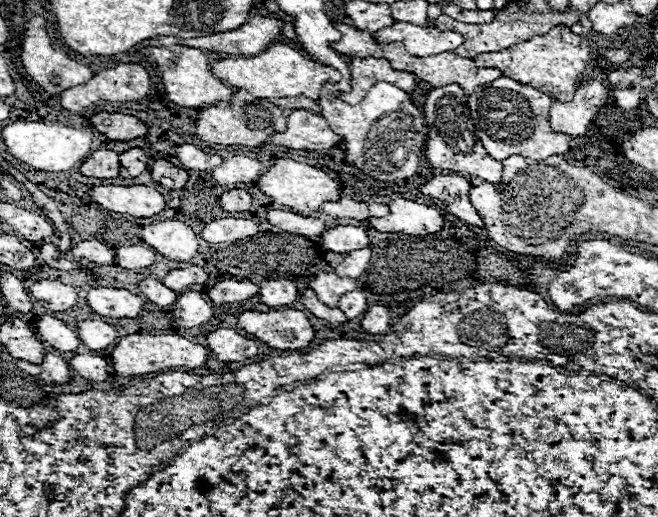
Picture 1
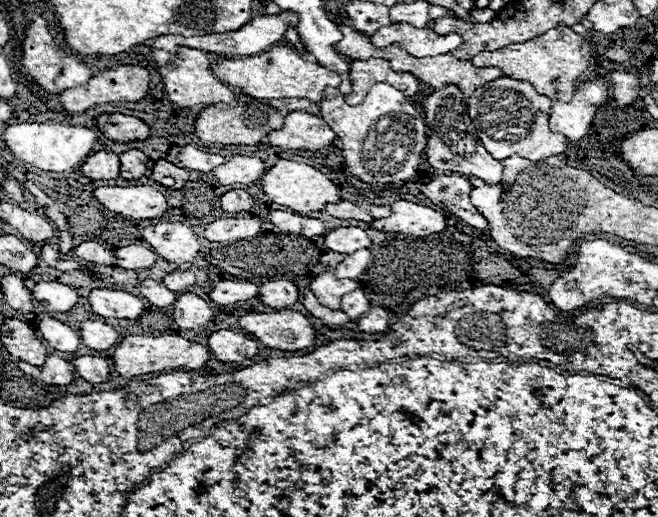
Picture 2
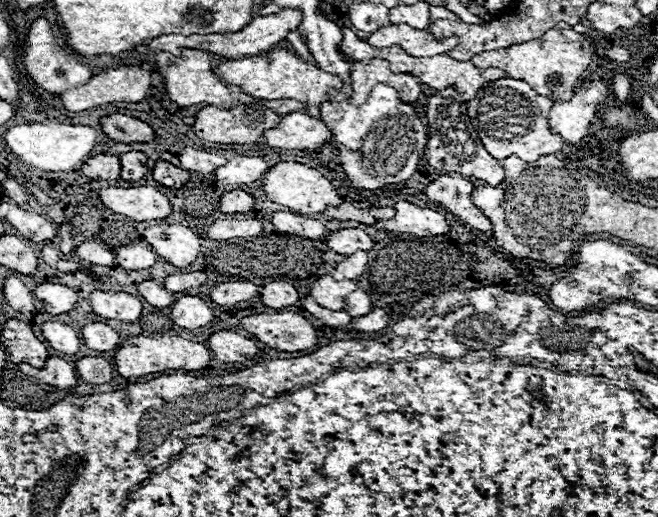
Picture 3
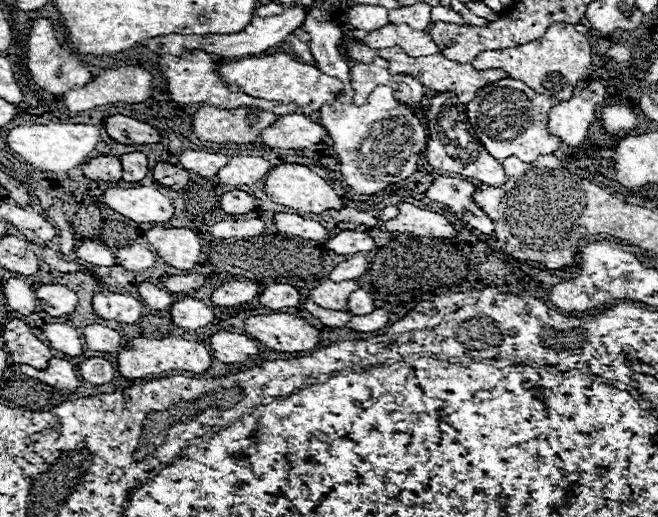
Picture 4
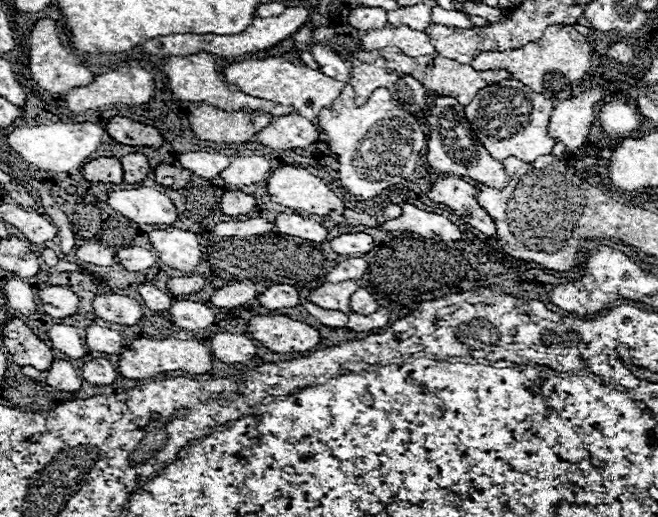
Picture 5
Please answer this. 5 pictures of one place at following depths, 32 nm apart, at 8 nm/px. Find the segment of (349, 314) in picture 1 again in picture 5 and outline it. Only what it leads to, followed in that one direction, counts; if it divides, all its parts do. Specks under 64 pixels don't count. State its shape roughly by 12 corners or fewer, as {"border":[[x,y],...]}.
{"border":[[358,288],[350,298],[354,314],[368,316],[378,310],[370,292]]}

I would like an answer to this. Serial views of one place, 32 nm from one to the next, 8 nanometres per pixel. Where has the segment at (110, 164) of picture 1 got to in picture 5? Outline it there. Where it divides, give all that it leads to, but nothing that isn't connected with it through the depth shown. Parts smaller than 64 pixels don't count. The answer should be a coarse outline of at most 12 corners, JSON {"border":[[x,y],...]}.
{"border":[[96,158],[82,166],[90,182],[122,182],[118,158]]}

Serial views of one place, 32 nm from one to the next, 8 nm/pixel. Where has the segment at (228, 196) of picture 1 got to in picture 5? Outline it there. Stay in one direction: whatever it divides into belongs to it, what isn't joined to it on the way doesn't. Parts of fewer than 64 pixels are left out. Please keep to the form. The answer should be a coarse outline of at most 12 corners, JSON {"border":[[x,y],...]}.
{"border":[[240,190],[222,196],[220,208],[226,216],[248,214],[254,196]]}

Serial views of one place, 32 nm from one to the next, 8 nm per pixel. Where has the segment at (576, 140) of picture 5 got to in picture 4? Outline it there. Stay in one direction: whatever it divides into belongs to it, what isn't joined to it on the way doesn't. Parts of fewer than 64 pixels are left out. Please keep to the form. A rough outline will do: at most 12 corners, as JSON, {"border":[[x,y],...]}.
{"border":[[590,82],[550,110],[548,130],[566,146],[588,136],[606,88]]}

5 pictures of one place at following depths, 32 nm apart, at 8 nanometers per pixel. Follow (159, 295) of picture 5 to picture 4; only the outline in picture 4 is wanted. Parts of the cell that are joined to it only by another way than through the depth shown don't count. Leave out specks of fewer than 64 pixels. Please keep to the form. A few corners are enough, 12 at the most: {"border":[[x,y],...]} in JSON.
{"border":[[152,282],[138,284],[144,302],[154,310],[174,304],[174,296]]}

